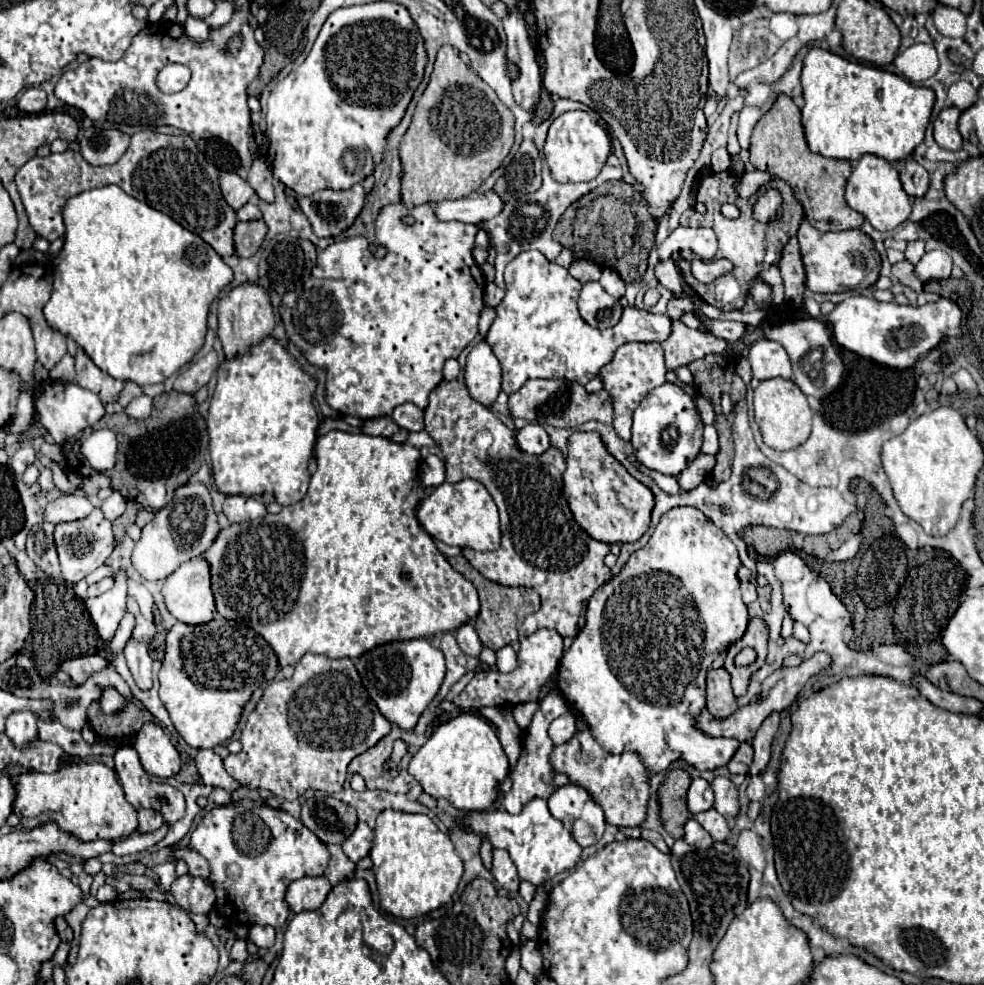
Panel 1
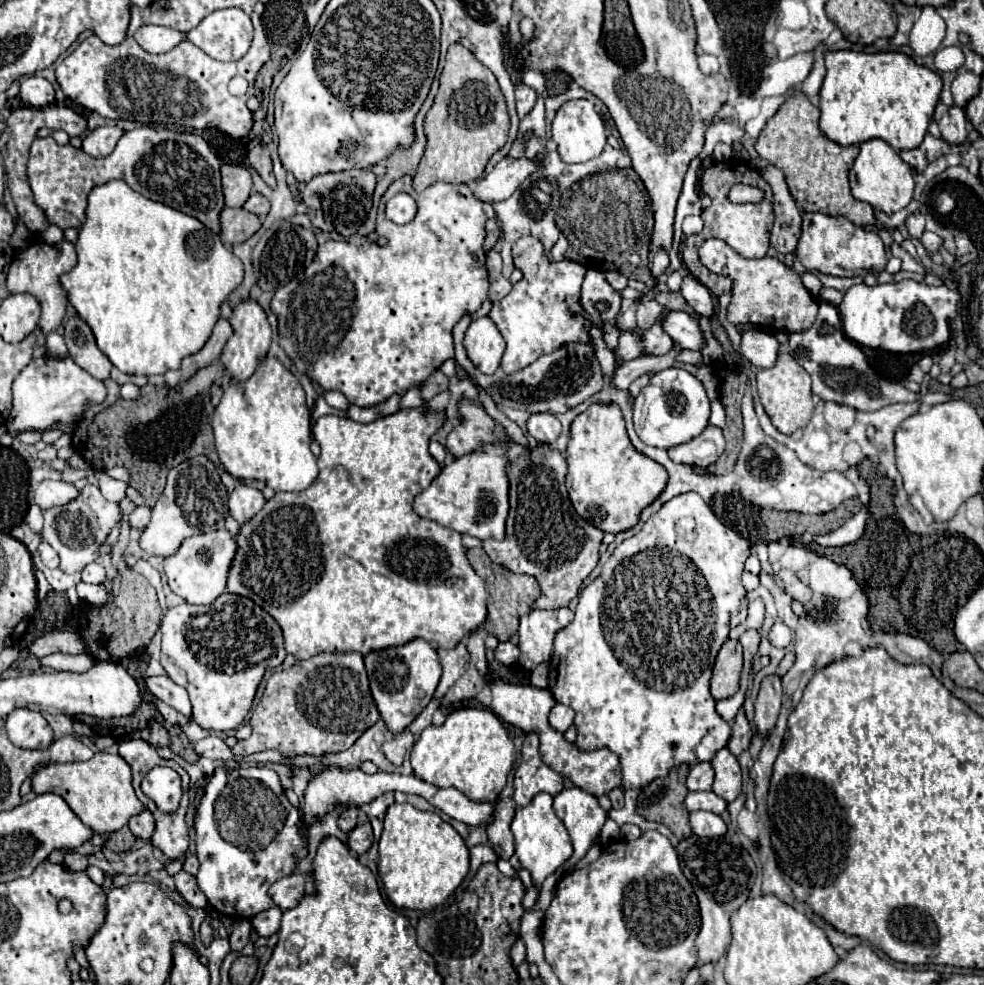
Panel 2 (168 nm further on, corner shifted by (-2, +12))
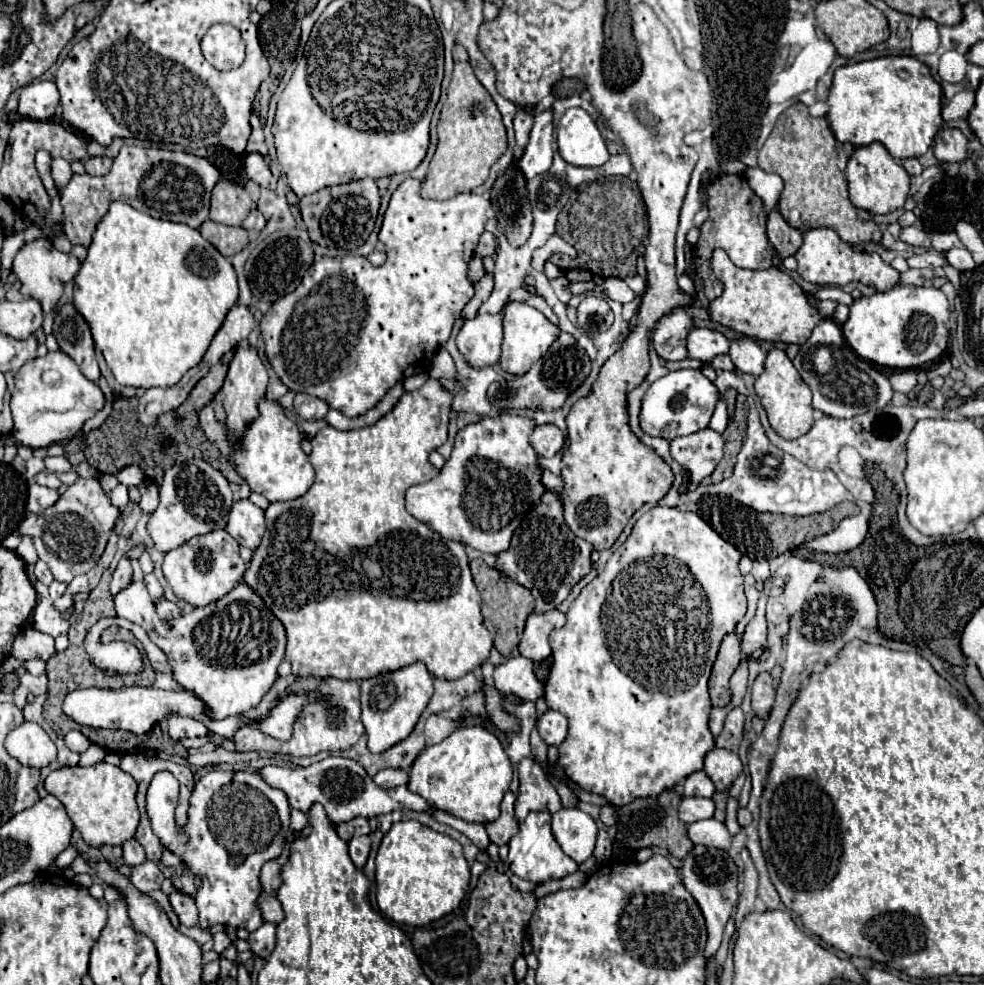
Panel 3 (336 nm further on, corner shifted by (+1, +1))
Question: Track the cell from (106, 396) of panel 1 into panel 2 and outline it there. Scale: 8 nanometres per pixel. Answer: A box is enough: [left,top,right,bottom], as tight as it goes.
[64,315,112,381]

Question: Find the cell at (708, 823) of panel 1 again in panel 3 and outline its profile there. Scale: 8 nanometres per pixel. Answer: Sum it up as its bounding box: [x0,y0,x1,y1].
[679,798,715,824]

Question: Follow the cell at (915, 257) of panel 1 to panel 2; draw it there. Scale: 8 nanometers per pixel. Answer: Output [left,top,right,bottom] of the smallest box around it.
[906,213,924,237]

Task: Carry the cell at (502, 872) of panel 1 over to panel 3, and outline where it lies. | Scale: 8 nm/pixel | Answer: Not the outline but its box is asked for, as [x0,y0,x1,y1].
[485,792,519,846]

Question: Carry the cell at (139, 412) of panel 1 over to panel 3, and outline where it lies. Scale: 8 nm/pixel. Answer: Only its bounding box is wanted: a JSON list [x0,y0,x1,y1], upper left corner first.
[82,398,115,436]

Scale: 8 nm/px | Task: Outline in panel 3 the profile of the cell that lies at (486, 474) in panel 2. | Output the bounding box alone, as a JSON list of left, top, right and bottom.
[407,414,543,554]

